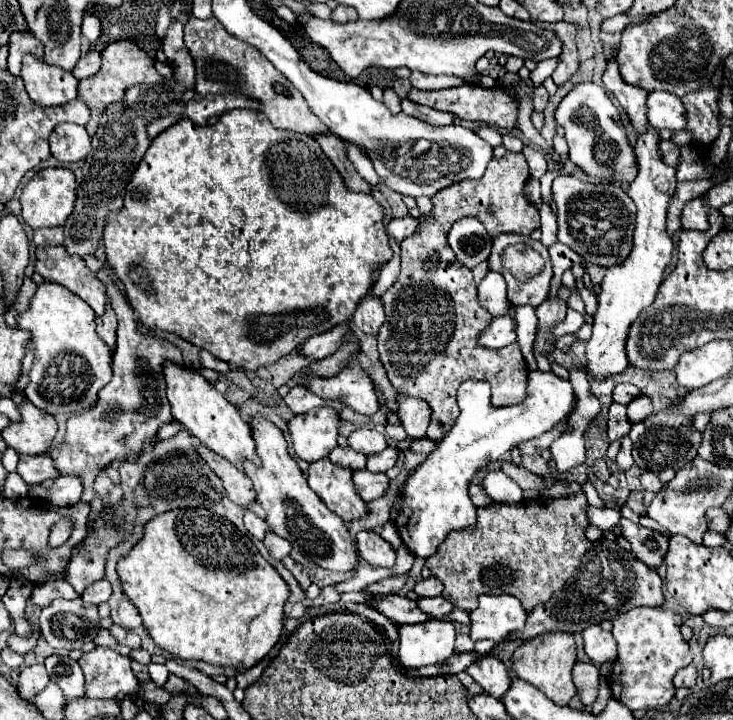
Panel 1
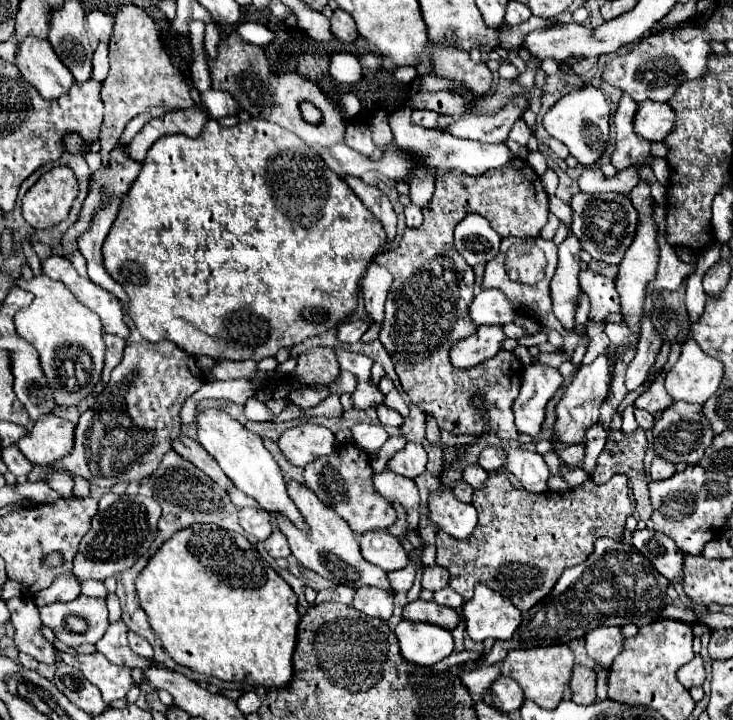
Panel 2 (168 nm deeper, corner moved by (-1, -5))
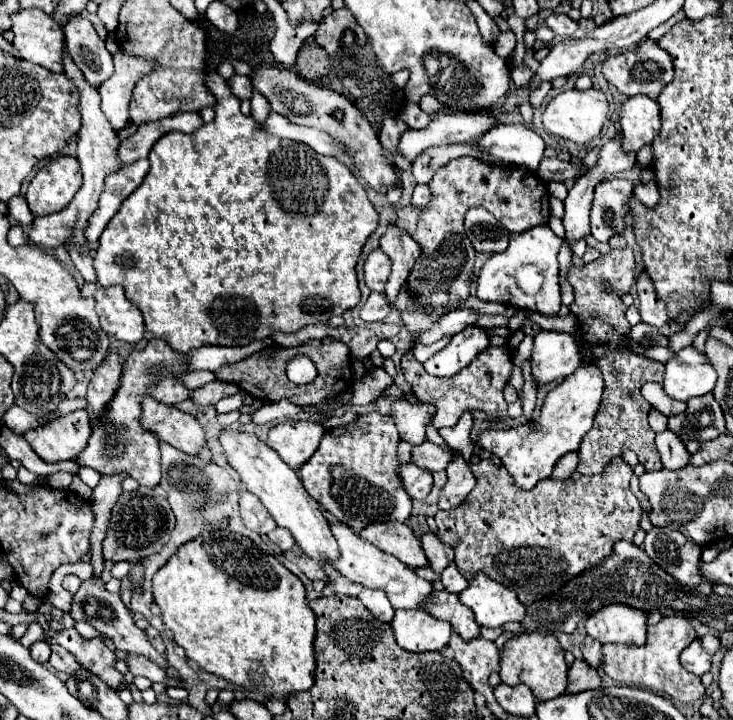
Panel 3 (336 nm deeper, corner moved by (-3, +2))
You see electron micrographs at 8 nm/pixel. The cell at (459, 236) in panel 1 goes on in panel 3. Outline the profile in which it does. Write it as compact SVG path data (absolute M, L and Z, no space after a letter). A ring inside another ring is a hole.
M471 208L465 216L465 234L477 252L503 252L509 244L509 232L485 208Z

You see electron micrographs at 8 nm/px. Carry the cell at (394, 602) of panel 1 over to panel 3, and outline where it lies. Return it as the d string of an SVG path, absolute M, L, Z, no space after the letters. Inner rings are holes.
M433 592L433 596L429 596L425 600L423 606L431 616L437 616L439 620L451 622L453 630L463 636L463 640L473 640L479 638L479 630L481 626L473 620L473 612L469 612L469 608L465 608L465 604L459 602L457 594L451 592Z

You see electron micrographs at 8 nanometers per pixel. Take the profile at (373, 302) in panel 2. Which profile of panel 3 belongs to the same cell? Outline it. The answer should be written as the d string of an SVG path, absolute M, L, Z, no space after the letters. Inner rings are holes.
M375 248L367 256L363 270L365 270L365 284L369 286L369 290L385 292L385 282L391 272L391 262L389 262L389 256L381 248Z

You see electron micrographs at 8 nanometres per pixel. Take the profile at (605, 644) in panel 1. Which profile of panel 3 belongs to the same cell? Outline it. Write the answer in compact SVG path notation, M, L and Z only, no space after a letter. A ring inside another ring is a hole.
M607 604L593 612L585 622L587 636L607 644L623 642L641 646L647 640L647 612L629 608L625 604Z

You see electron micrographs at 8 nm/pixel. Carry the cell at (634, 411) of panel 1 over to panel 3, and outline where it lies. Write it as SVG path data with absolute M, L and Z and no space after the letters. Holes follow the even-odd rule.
M653 408L651 414L649 414L649 424L651 424L651 428L653 428L655 432L663 432L663 430L667 428L667 416L663 416L661 412L657 412L657 410Z

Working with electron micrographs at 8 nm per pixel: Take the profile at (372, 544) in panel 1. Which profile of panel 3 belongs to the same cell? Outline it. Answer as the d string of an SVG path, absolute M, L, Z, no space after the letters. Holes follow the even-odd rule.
M401 522L369 524L367 528L361 530L359 536L371 542L373 546L377 546L379 550L403 560L411 568L427 566L421 542L407 524L401 524Z

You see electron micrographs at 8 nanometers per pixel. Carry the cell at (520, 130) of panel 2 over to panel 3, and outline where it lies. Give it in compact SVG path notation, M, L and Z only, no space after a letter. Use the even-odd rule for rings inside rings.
M551 82L539 84L539 86L531 92L531 96L529 96L531 106L533 106L533 108L539 108L539 106L541 106L541 102L543 102L543 98L547 96L547 92L549 92L549 90L551 90Z

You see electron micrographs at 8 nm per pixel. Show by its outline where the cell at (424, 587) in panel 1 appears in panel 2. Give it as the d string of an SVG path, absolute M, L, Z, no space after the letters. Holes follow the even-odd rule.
M433 567L433 569L423 569L423 581L421 581L421 585L423 585L423 589L429 589L429 591L439 591L439 589L443 589L443 587L447 587L447 581L449 581L449 573L447 573L447 569L443 569L443 567Z

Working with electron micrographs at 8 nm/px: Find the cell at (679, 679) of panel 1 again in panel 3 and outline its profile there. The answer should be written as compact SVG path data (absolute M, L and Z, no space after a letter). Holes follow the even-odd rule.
M695 638L683 652L681 652L681 666L689 672L703 676L711 670L711 654L707 654L701 646L701 640Z

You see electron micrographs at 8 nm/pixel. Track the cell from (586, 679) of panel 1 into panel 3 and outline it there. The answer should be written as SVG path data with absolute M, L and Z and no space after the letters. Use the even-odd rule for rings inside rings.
M575 660L569 668L569 686L567 694L579 694L585 690L597 690L601 686L601 678L595 668L591 668L585 660Z

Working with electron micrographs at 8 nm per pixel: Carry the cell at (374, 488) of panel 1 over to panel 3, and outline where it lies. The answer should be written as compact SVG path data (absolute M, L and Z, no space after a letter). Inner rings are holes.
M401 464L399 476L403 478L403 486L407 494L415 500L425 500L433 488L433 476L415 464Z

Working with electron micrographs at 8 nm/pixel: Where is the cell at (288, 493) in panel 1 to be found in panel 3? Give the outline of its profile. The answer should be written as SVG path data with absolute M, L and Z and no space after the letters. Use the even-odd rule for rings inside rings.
M331 524L331 532L333 532L335 540L339 542L339 550L341 550L341 558L333 562L333 568L339 570L349 580L353 580L353 582L357 582L357 584L361 584L365 588L383 590L393 608L417 608L417 606L423 606L427 596L433 594L433 584L431 582L417 576L411 566L403 564L395 556L389 556L389 554L381 552L377 546L361 540L349 526Z

